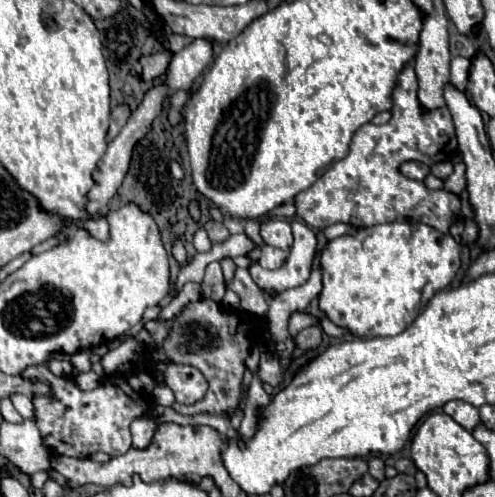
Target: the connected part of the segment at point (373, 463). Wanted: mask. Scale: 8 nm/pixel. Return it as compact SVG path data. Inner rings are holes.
M371 457L371 459L369 459L369 473L371 473L377 481L383 481L383 479L385 479L385 465L383 465L383 459L381 459L381 457Z

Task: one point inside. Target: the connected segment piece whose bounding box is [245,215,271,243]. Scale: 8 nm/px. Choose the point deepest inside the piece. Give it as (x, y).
(252, 228)

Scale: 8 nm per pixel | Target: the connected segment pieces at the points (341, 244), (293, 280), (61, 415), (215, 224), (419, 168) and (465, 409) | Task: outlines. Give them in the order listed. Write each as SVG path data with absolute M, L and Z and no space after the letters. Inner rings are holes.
M383 223L383 225L373 225L367 229L357 229L355 235L343 235L337 237L333 241L327 241L327 245L321 251L321 271L323 271L323 291L319 293L319 309L339 327L347 329L351 335L361 337L361 339L371 339L371 337L387 337L387 335L399 335L427 305L427 301L441 289L449 287L449 283L453 281L453 277L459 271L459 245L455 243L455 239L451 235L443 235L437 229L423 225L423 223Z
M291 221L295 243L291 247L289 259L275 271L259 267L259 289L271 293L283 293L287 289L303 285L311 275L311 265L315 259L317 239L315 233L301 221Z
M31 365L21 377L51 381L51 397L33 397L35 423L41 431L43 447L57 455L87 459L97 451L109 455L123 455L131 447L129 425L137 417L149 417L149 401L145 395L135 393L127 383L125 375L105 377L103 383L91 391L83 391L73 379L53 375L47 365Z
M210 220L203 228L213 244L221 243L230 236L229 231L219 221Z
M407 161L401 165L401 173L409 179L417 179L417 181L423 181L429 173L431 173L431 167L425 165L425 163L419 163L419 161Z
M449 401L443 407L443 411L449 417L453 417L469 433L473 433L473 429L479 425L479 409L473 407L471 403L465 403L465 401Z

